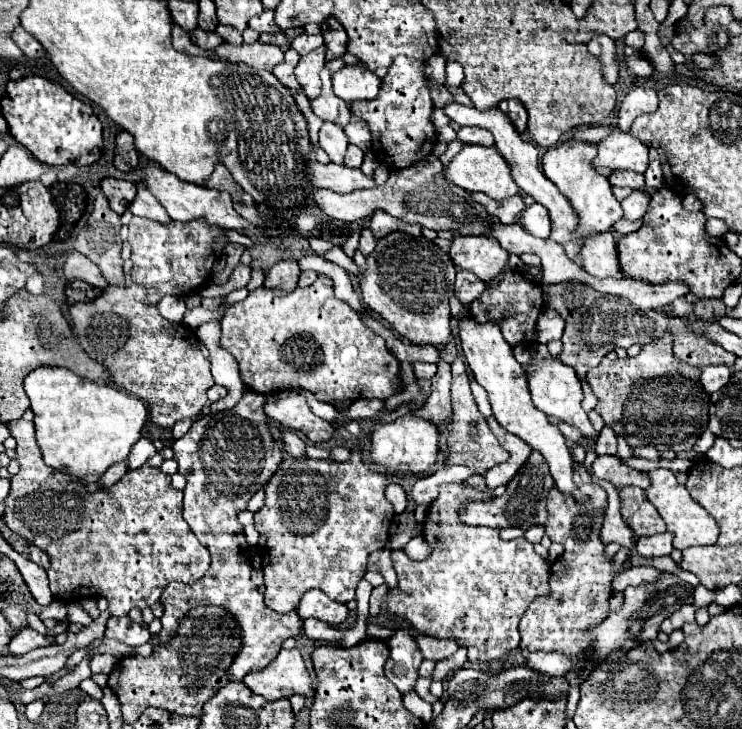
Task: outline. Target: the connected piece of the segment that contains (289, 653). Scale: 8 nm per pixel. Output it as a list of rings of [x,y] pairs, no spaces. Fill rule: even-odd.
[[[282,648],[278,656],[260,672],[250,672],[242,680],[254,694],[264,696],[268,702],[280,698],[292,698],[300,694],[312,698],[312,678],[304,666],[304,658],[298,648]]]

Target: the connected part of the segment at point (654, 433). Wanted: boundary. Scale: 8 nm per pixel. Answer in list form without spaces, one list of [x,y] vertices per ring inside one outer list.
[[[670,334],[642,346],[640,354],[624,360],[604,358],[588,372],[588,382],[598,396],[596,412],[630,446],[656,446],[664,450],[692,450],[700,434],[708,428],[710,396],[698,382],[700,370],[674,360]]]

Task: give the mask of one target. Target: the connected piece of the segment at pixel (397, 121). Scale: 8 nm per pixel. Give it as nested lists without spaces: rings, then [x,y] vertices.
[[[398,56],[388,68],[388,74],[382,78],[380,96],[370,102],[354,102],[350,108],[352,114],[356,112],[356,116],[368,124],[376,160],[390,170],[398,170],[424,160],[434,150],[436,128],[430,118],[434,110],[432,104],[428,80],[424,76],[424,62]]]

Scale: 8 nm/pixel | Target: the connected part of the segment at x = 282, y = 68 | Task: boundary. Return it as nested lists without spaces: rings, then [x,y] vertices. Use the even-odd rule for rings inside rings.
[[[290,48],[290,50],[286,52],[284,62],[278,64],[272,72],[274,72],[274,76],[276,76],[286,88],[296,90],[296,92],[302,92],[302,86],[298,84],[298,80],[296,80],[296,76],[294,76],[294,68],[296,68],[298,62],[300,62],[300,56]]]

